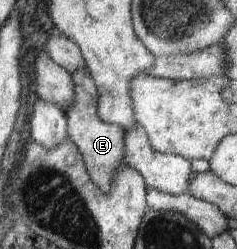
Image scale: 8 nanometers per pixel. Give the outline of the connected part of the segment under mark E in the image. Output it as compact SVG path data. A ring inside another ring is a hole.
M87 68L77 69L72 76L74 82L74 104L71 103L64 110L66 116L68 138L81 153L85 168L92 181L106 193L111 186L112 174L116 166L124 164L124 132L121 127L106 123L98 115L98 92L94 80Z

